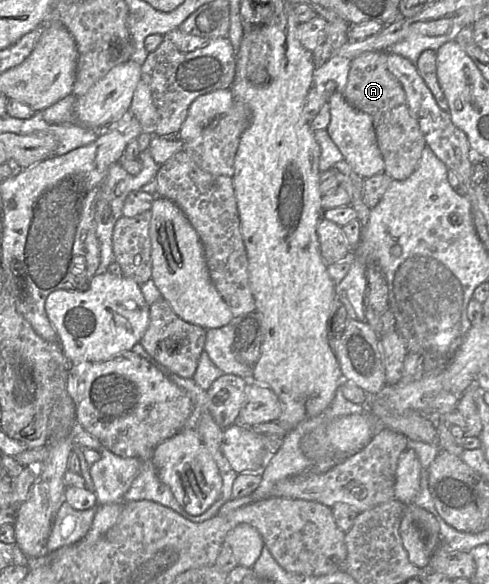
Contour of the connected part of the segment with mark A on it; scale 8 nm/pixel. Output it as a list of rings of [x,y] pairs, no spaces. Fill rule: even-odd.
[[[366,51],[351,59],[343,95],[352,106],[372,117],[385,173],[394,180],[407,179],[415,171],[426,142],[409,109],[401,83],[387,68],[385,51]]]

